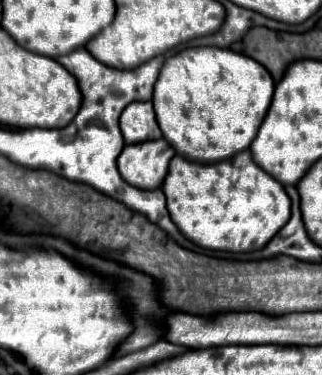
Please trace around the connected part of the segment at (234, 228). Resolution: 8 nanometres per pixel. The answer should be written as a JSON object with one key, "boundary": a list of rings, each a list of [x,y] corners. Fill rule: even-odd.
{"boundary":[[[249,151],[219,163],[195,163],[175,155],[161,189],[179,231],[205,249],[233,253],[263,249],[291,217],[291,199],[283,185],[259,169]]]}

